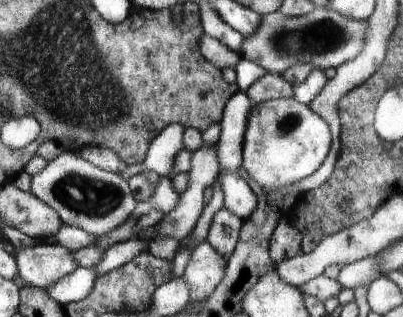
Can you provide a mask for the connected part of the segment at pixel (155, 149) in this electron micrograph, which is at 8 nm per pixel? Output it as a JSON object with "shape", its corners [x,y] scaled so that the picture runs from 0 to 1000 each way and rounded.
{"shape":[[[424,394],[380,445],[365,505],[340,521],[313,527],[295,546],[305,565],[323,568],[360,539],[380,533],[400,555],[434,565],[439,555],[439,495],[459,473],[459,407],[454,394]]]}

